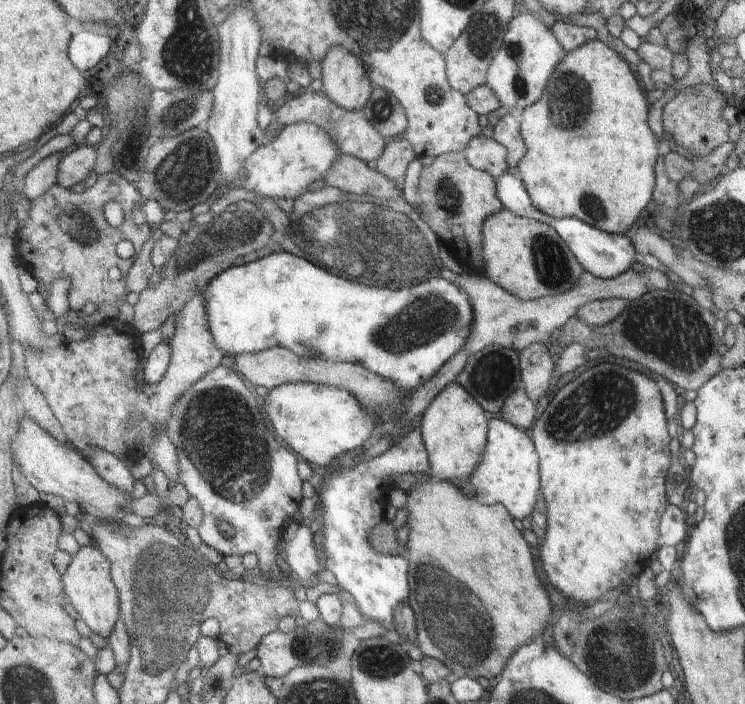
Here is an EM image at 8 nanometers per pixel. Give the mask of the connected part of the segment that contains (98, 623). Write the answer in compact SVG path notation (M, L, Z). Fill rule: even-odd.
M94 542L82 547L80 552L74 555L73 562L69 570L64 574L63 580L69 602L73 604L82 616L82 620L90 627L93 633L109 639L113 636L121 620L123 612L122 598L119 586L114 581L112 562L99 548Z

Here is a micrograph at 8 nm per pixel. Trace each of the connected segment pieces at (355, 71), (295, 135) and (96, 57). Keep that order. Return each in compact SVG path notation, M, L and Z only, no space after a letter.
M343 47L332 48L321 61L322 78L317 84L324 97L348 111L360 111L370 99L370 74Z
M295 123L287 125L280 134L276 135L264 147L260 147L244 164L242 176L238 185L247 190L260 192L273 198L296 199L307 192L314 192L325 188L326 181L322 178L329 172L335 157L340 155L338 149L331 142L331 138L323 130L311 123Z
M85 27L82 32L73 36L72 62L81 72L96 68L112 52L114 42L106 31Z

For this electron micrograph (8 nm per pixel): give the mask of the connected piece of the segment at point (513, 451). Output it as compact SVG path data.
M492 418L487 432L487 447L480 466L470 478L476 498L486 505L502 504L511 516L522 520L533 514L540 500L542 476L538 476L538 450L528 434L510 421Z

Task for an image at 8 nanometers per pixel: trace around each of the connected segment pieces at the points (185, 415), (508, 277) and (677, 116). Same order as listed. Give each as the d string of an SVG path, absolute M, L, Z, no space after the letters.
M220 365L183 391L171 405L171 415L165 428L172 445L178 450L178 483L200 504L204 514L199 527L202 542L224 557L255 554L265 577L264 572L279 568L276 566L276 554L282 548L281 556L284 557L283 534L293 520L292 513L304 504L304 476L300 476L302 459L285 445L280 436L276 436L256 387L248 383L235 367Z
M506 208L483 225L482 244L481 255L487 278L521 300L566 295L584 276L578 258L550 225L517 216Z
M701 83L684 88L662 108L662 124L665 128L667 144L680 145L692 157L708 156L711 150L726 143L729 125L723 118L727 100L719 88Z

